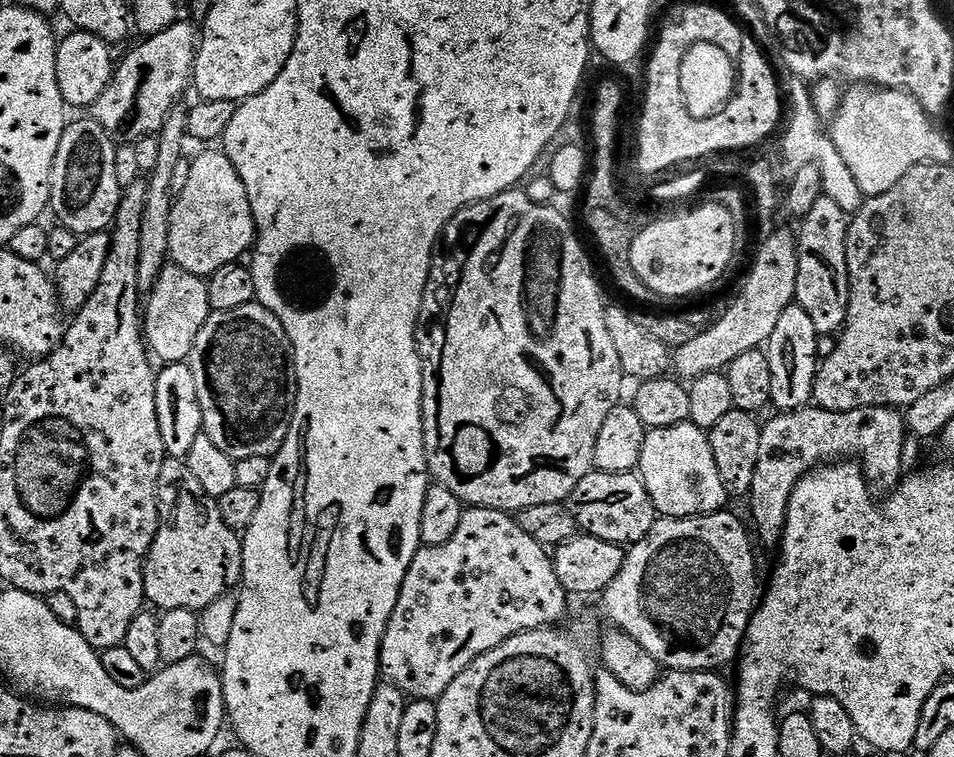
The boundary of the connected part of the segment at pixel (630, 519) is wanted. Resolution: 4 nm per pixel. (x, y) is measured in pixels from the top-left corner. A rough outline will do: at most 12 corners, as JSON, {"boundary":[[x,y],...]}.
{"boundary":[[593,470],[568,495],[602,542],[647,540],[658,513],[632,472]]}

